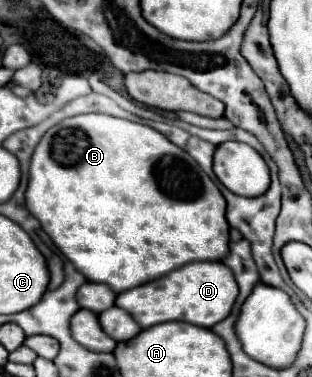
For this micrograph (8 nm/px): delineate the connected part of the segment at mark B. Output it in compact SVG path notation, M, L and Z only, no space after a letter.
M88 113L88 115L76 115L70 119L64 119L62 123L48 129L42 137L42 141L36 145L32 159L30 159L30 171L28 171L28 187L26 187L26 209L40 221L42 231L54 241L54 245L62 251L62 255L88 279L96 283L108 285L114 293L128 291L140 283L148 283L156 277L162 277L170 273L172 269L184 267L192 261L222 261L224 253L228 253L228 223L226 223L226 201L216 187L216 183L200 169L200 165L180 147L170 143L162 133L154 131L148 125L118 119L112 115L102 113Z

